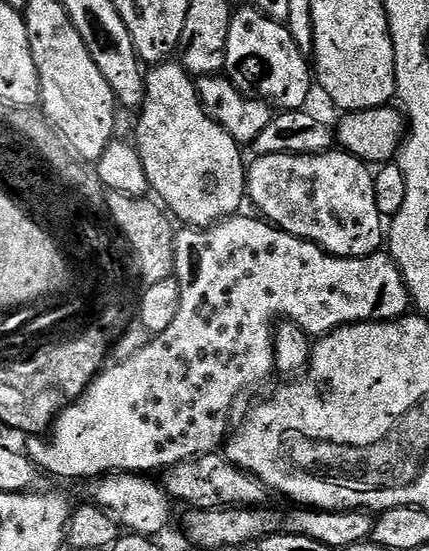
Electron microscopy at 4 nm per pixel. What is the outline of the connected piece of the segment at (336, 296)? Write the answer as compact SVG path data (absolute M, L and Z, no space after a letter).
M236 214L228 216L209 228L184 227L175 233L175 271L173 278L179 283L181 290L181 306L177 306L177 315L165 330L154 333L147 346L132 357L125 358L119 363L112 363L104 367L103 371L85 390L80 400L67 405L63 413L58 416L50 433L51 444L46 444L43 438L31 438L25 447L26 455L30 456L36 469L48 472L51 476L60 476L63 480L87 480L90 476L100 477L102 474L156 474L173 468L179 463L185 463L196 457L214 453L228 439L227 415L231 407L239 400L242 392L255 388L258 384L266 382L275 372L275 342L273 339L273 321L282 318L284 321L301 326L308 336L318 338L326 336L334 328L343 328L347 324L365 324L368 320L398 320L409 312L409 297L407 283L403 280L401 270L396 266L390 255L382 251L375 252L372 256L334 256L319 248L313 242L297 238L293 234L284 232L278 226L272 226L262 218L254 215L243 216Z

